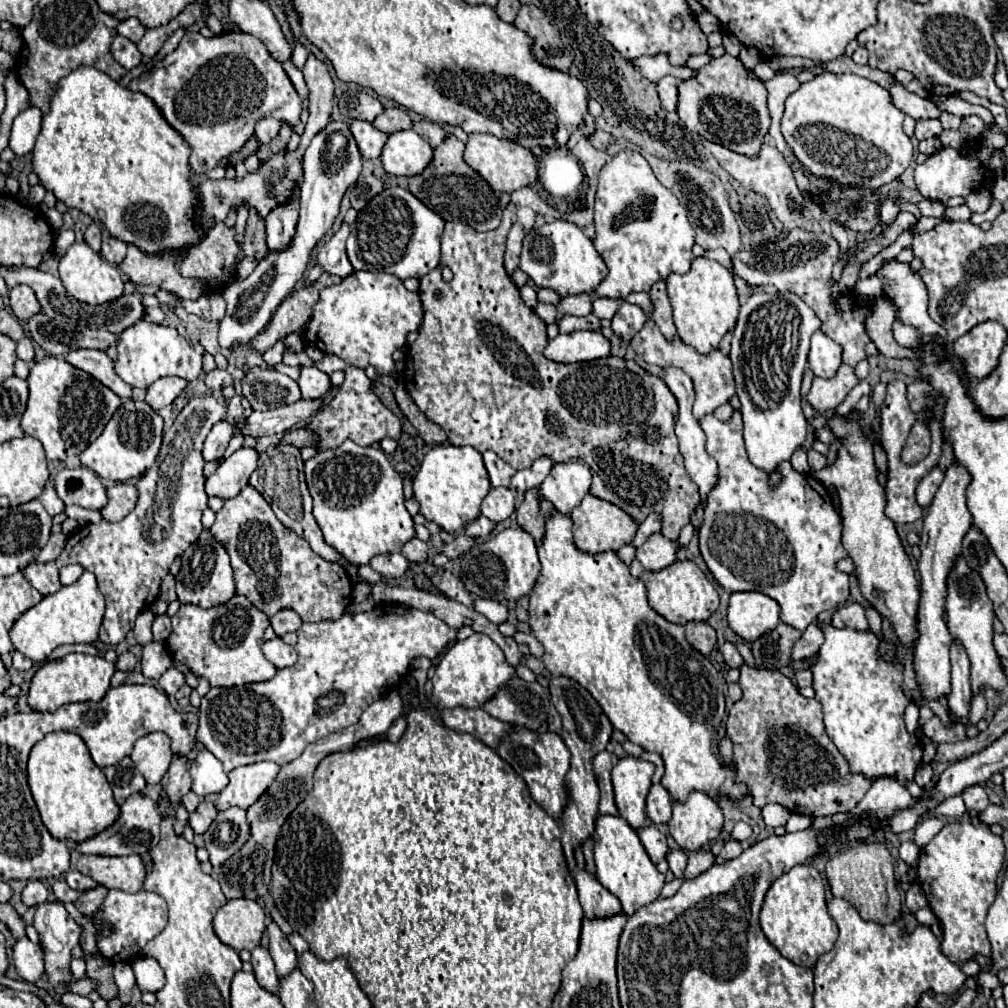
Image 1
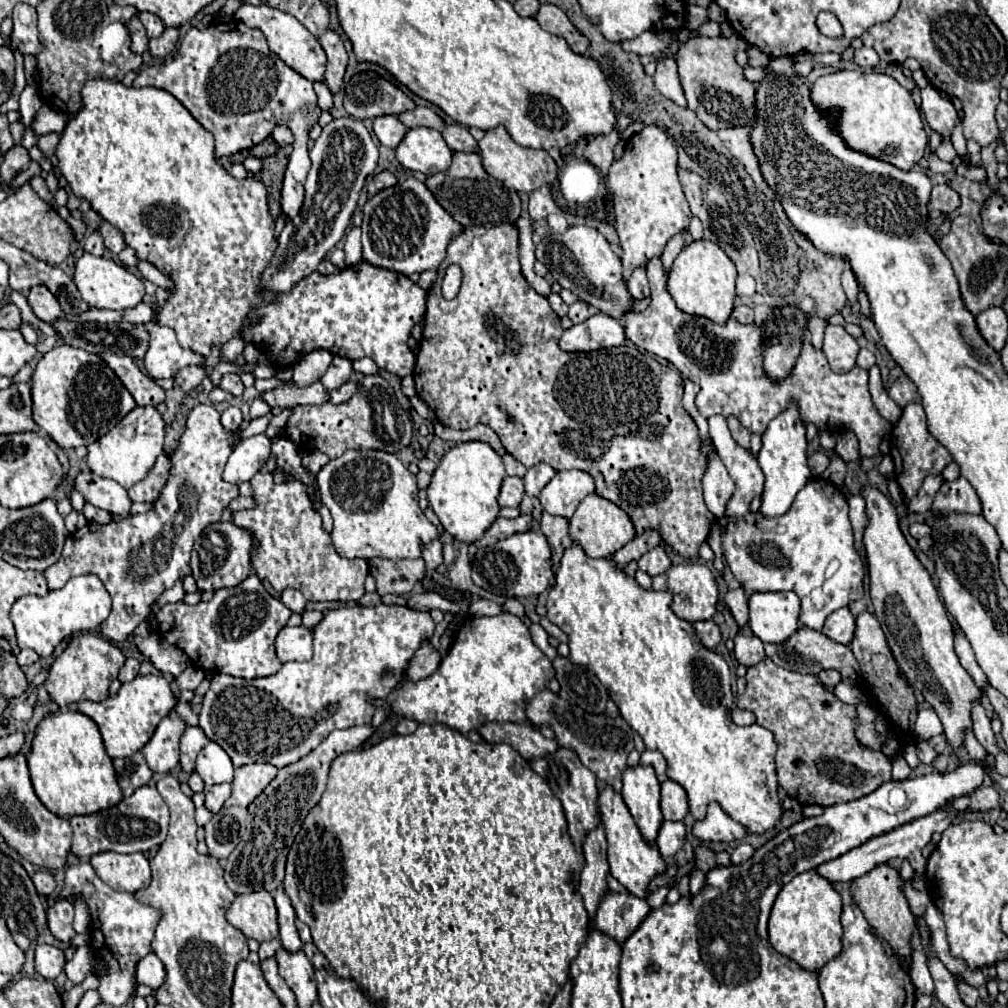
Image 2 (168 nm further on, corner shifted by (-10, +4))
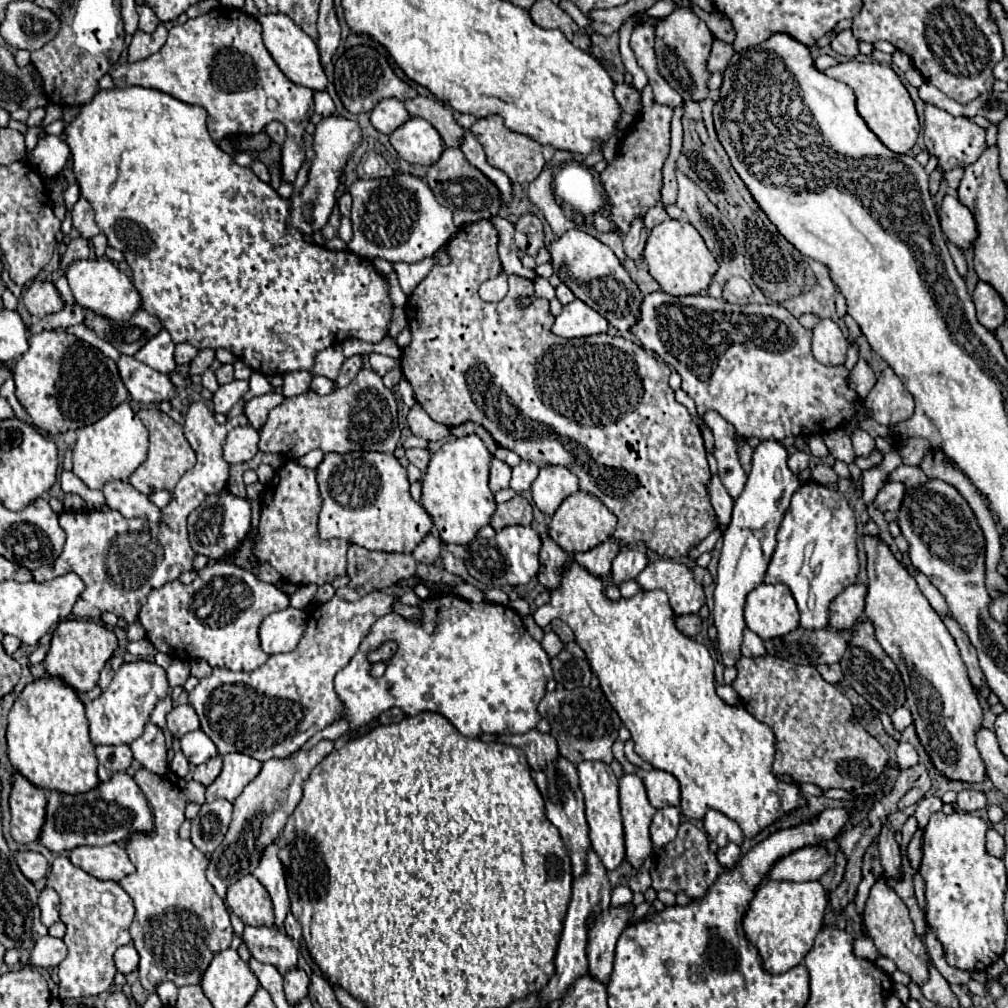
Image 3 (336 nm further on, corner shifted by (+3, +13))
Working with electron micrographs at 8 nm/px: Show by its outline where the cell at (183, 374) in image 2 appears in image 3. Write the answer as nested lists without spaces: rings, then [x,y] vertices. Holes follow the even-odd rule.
[[[190,343],[176,345],[174,359],[176,359],[176,365],[190,365],[190,361],[194,359],[194,347],[190,347]]]

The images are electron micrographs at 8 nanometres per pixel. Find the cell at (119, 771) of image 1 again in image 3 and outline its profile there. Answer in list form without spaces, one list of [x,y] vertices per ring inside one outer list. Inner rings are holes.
[[[116,745],[116,747],[96,747],[98,757],[98,777],[100,781],[110,781],[110,777],[118,771],[126,771],[132,763],[132,751],[128,745]]]

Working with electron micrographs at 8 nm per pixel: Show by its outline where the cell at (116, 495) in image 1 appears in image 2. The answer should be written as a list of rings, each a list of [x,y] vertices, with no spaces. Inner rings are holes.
[[[161,454],[157,458],[157,464],[153,466],[153,470],[147,474],[147,478],[127,490],[129,498],[133,502],[155,502],[159,498],[159,492],[163,490],[163,484],[167,482],[169,470],[171,470],[171,456]]]

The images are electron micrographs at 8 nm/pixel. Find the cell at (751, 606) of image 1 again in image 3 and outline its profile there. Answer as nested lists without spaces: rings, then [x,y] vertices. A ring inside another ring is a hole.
[[[758,585],[746,597],[746,627],[762,639],[782,637],[798,627],[796,601],[786,585]]]

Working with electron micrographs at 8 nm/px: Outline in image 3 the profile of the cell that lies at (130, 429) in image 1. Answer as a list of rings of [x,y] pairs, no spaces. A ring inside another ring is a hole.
[[[128,401],[112,409],[104,419],[78,429],[76,433],[78,433],[78,441],[72,449],[72,457],[74,457],[72,471],[90,489],[102,489],[102,483],[112,479],[126,481],[144,463],[148,453],[148,429],[132,411]]]

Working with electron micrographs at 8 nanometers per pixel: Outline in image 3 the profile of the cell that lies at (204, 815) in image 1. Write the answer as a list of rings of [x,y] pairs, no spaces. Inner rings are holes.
[[[222,757],[210,759],[210,763],[202,763],[202,765],[196,767],[192,779],[198,781],[198,783],[202,783],[204,787],[208,787],[220,775],[220,771],[222,771]]]

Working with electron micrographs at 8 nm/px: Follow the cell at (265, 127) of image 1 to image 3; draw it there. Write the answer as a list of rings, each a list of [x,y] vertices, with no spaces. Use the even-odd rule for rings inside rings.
[[[270,121],[270,123],[266,125],[266,129],[264,129],[264,131],[268,133],[268,137],[270,137],[274,143],[284,143],[286,129],[284,129],[284,125],[282,125],[282,123],[278,123],[278,121]]]

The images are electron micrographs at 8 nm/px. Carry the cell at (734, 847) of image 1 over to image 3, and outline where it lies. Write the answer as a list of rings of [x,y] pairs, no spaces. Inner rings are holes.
[[[728,843],[726,847],[720,847],[716,853],[722,867],[732,867],[740,857],[740,847],[736,843]]]

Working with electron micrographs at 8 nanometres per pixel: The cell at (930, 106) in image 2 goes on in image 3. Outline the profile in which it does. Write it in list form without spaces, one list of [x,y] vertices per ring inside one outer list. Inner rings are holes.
[[[924,103],[924,143],[930,155],[936,155],[940,159],[940,167],[944,171],[974,163],[986,149],[982,127],[974,125],[966,117],[952,117],[950,113],[932,103]]]

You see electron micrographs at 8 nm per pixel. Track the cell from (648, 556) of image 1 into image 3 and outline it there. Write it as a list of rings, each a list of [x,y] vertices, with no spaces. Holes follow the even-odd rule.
[[[636,547],[624,549],[618,553],[618,557],[612,563],[612,579],[616,585],[620,585],[622,581],[634,579],[646,565],[648,565],[646,553],[642,553]]]

